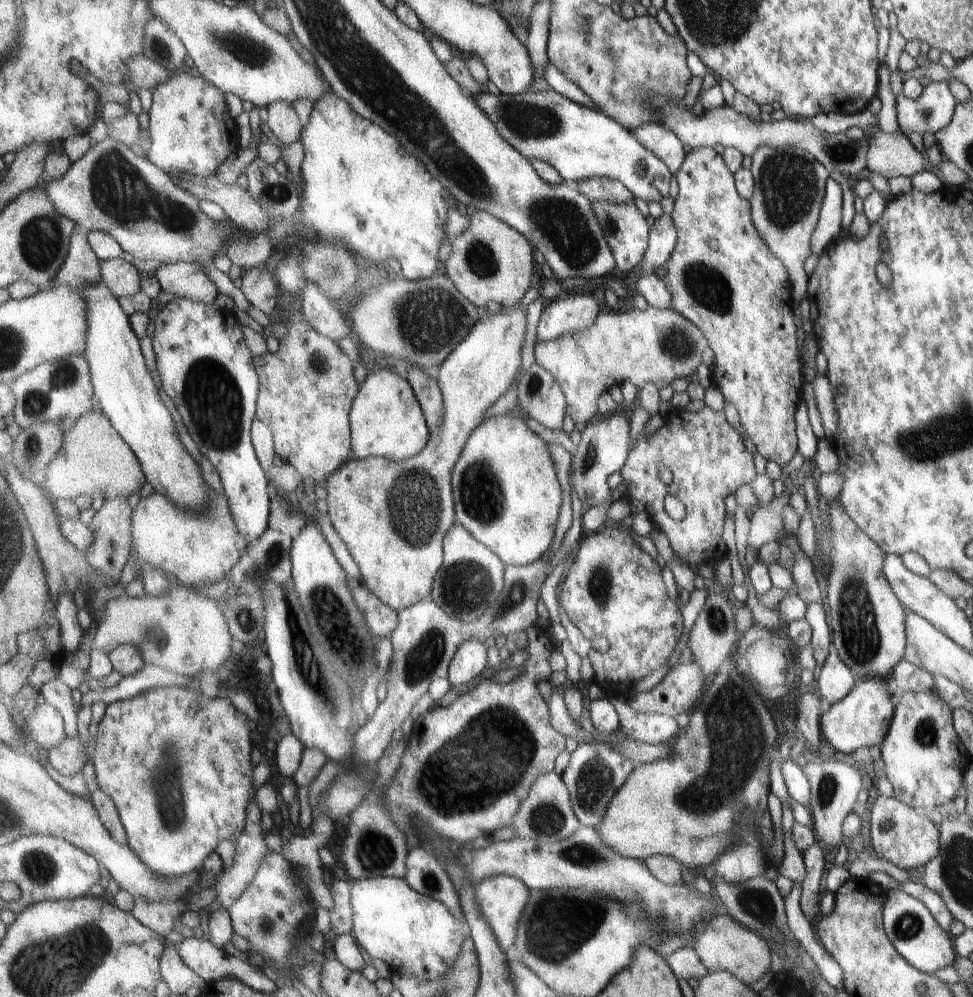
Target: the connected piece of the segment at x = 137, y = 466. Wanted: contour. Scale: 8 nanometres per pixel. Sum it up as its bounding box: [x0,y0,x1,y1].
[46,410,147,502]

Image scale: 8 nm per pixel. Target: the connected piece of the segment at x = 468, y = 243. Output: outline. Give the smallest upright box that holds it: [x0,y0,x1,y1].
[443,211,534,309]

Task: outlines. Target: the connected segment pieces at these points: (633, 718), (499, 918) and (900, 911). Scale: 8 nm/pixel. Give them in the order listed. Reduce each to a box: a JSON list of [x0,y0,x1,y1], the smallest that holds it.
[[607,695,681,745],[475,875,530,952],[881,889,957,975]]

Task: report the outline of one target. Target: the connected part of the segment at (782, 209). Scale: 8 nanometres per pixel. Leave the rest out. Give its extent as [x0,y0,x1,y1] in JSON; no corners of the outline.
[748,146,828,302]

